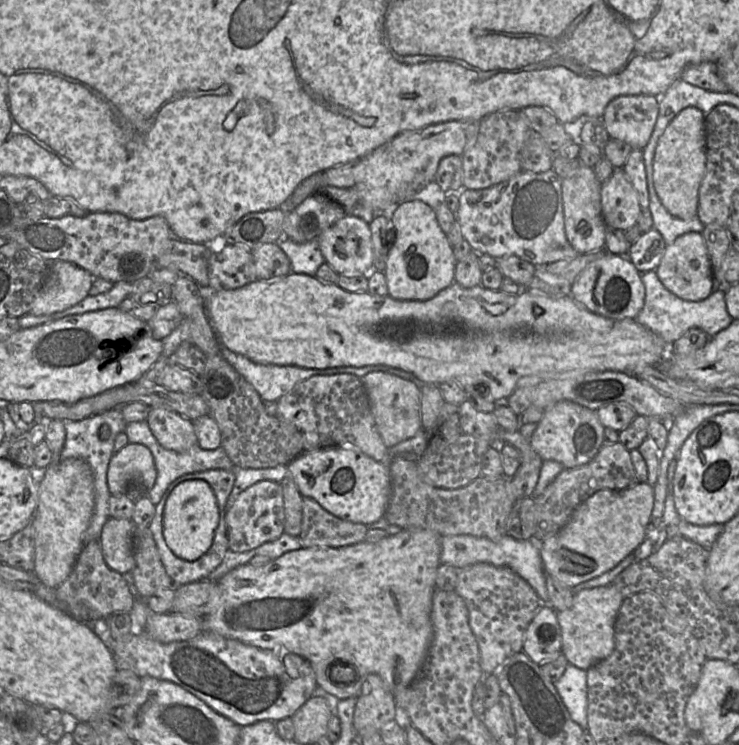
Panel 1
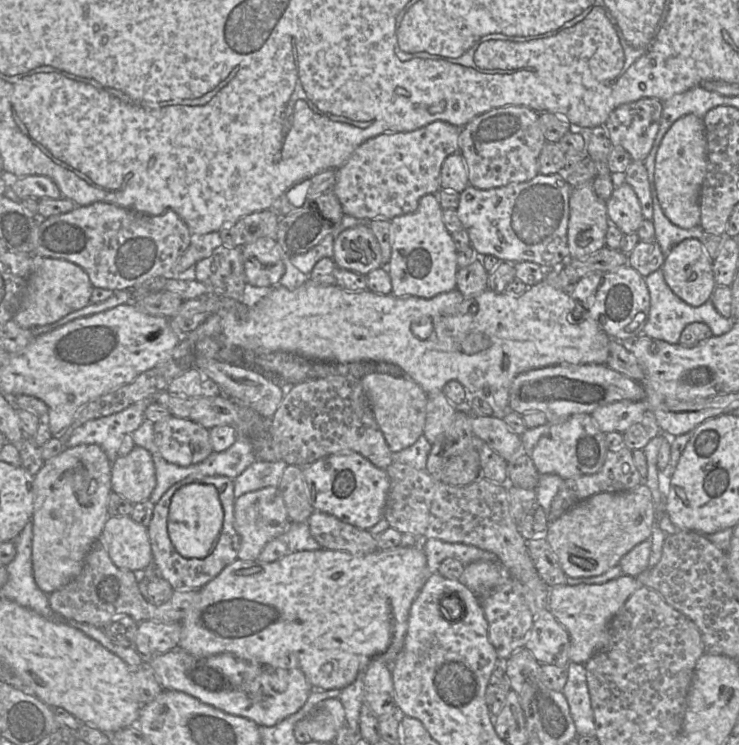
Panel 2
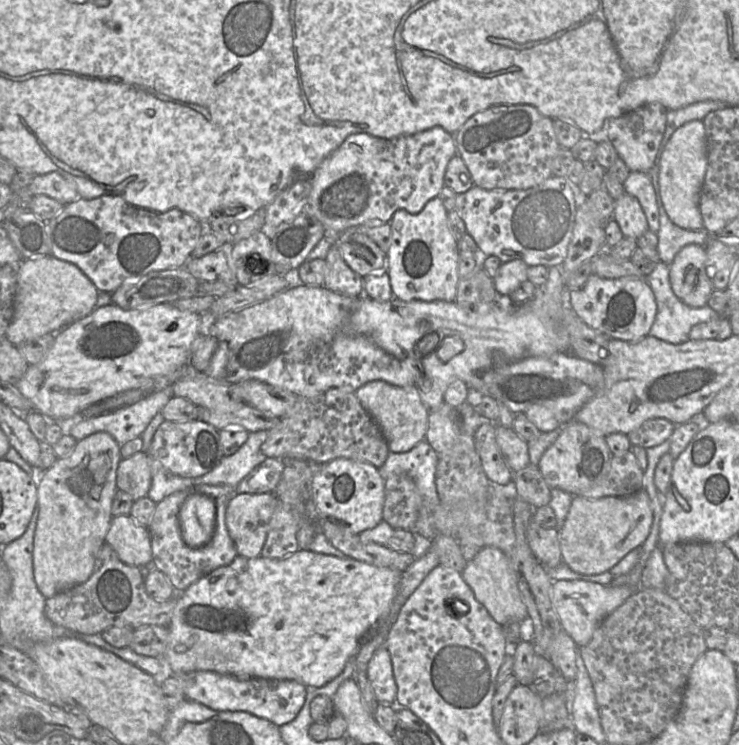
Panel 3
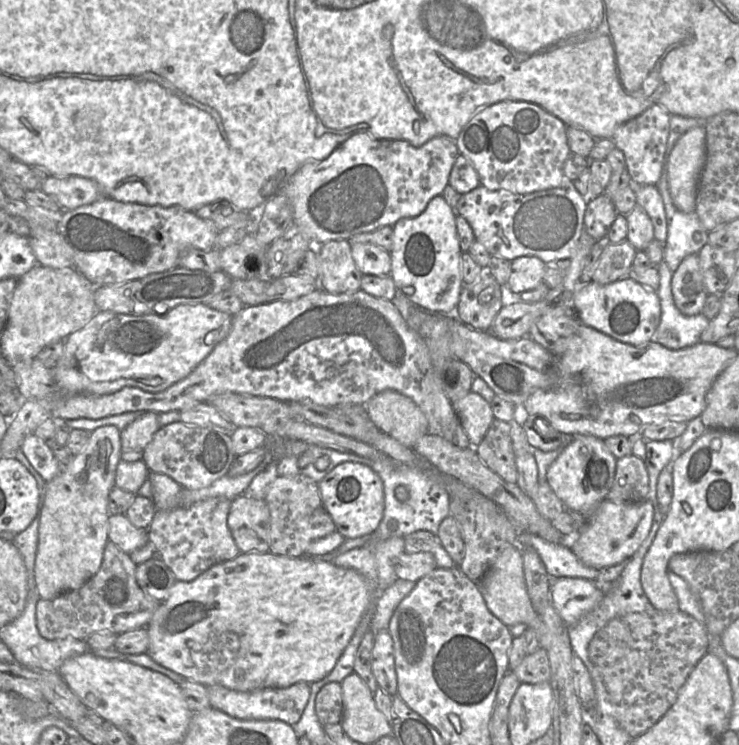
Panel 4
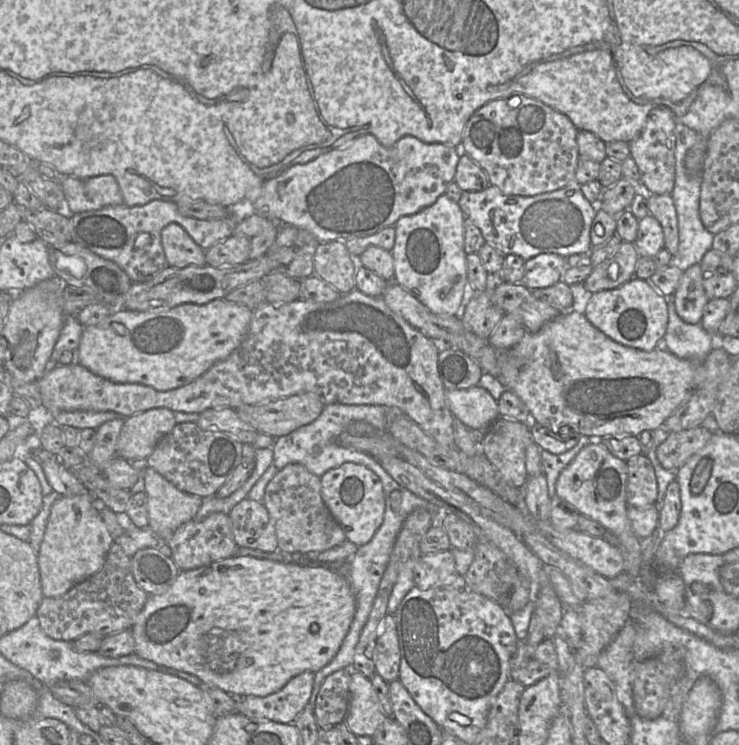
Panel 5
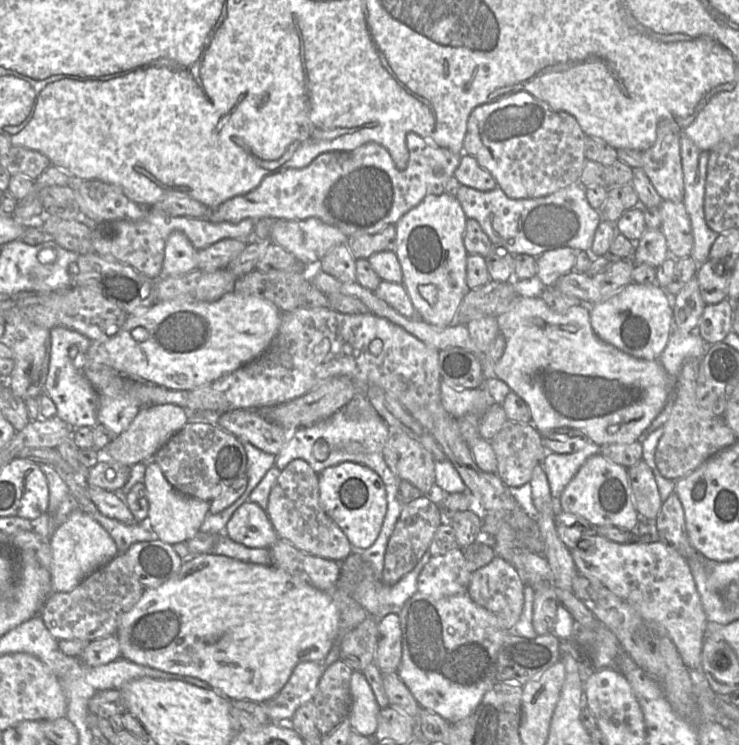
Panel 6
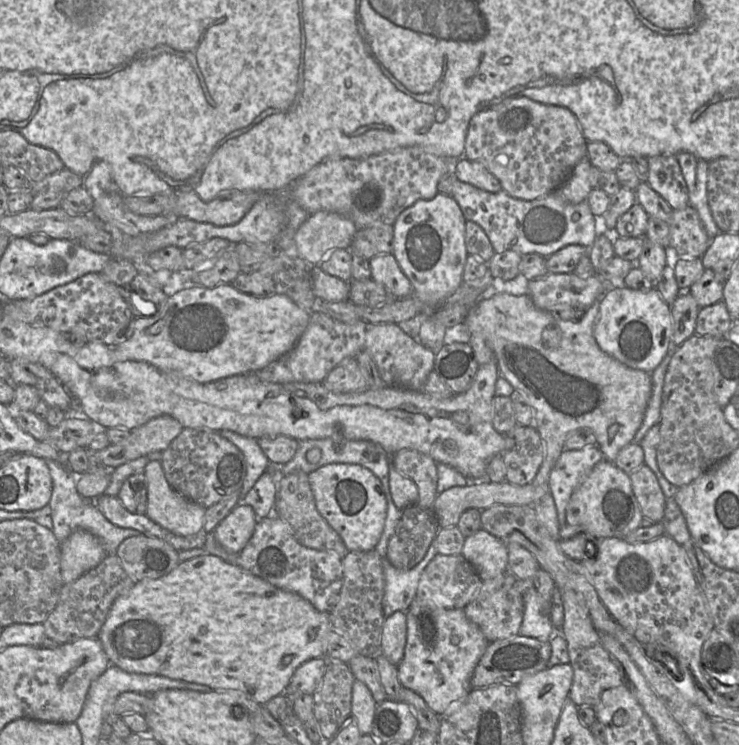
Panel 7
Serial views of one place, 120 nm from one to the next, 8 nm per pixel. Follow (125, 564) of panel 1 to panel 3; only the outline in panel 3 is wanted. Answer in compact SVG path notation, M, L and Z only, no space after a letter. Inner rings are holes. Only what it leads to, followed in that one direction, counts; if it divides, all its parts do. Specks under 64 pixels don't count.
M130 515L113 516L105 542L127 565L141 568L152 562L148 529L138 524Z

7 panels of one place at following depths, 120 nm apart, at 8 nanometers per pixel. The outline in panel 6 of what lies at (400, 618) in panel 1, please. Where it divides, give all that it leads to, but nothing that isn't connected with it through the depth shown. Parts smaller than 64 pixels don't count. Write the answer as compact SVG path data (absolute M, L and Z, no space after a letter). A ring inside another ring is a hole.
M212 553L192 556L183 561L175 576L160 586L145 589L140 600L121 618L116 631L121 657L164 672L198 678L208 683L211 689L221 690L230 700L251 700L264 703L280 692L298 663L304 661L321 663L328 655L339 630L339 609L333 599L333 591L321 591L306 579L293 576L272 565L245 563Z

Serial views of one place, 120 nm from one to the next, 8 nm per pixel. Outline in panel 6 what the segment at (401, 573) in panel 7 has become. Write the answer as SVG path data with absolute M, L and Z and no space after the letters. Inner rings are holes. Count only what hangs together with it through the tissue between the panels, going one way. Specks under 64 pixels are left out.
M427 550L416 566L394 585L386 585L374 576L371 566L363 561L362 580L354 591L354 599L377 622L389 613L399 614L404 604L417 592L418 576L431 558Z

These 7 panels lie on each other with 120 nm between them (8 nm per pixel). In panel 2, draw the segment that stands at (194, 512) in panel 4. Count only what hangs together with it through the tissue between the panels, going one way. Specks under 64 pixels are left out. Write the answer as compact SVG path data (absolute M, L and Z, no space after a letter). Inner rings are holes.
M202 476L187 477L175 483L155 504L151 522L147 527L152 547L153 562L157 565L161 577L170 583L173 590L199 590L219 575L224 568L238 559L240 537L234 528L235 500L233 479L226 476ZM192 483L213 485L218 491L219 499L224 512L223 525L221 533L218 537L218 542L212 552L203 559L188 559L181 556L175 550L168 534L167 521L172 497L181 487Z

